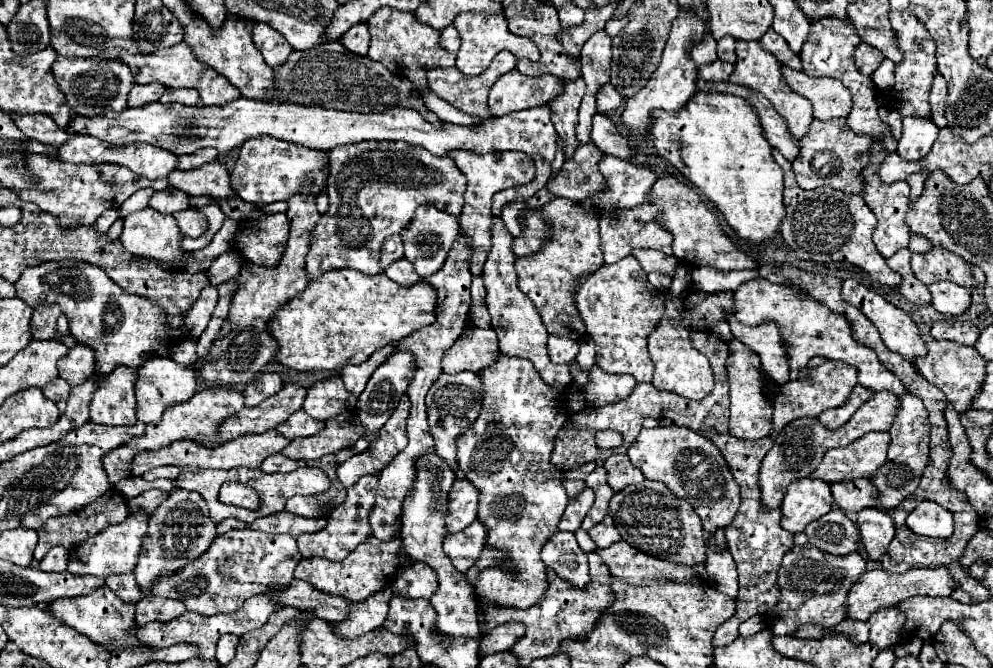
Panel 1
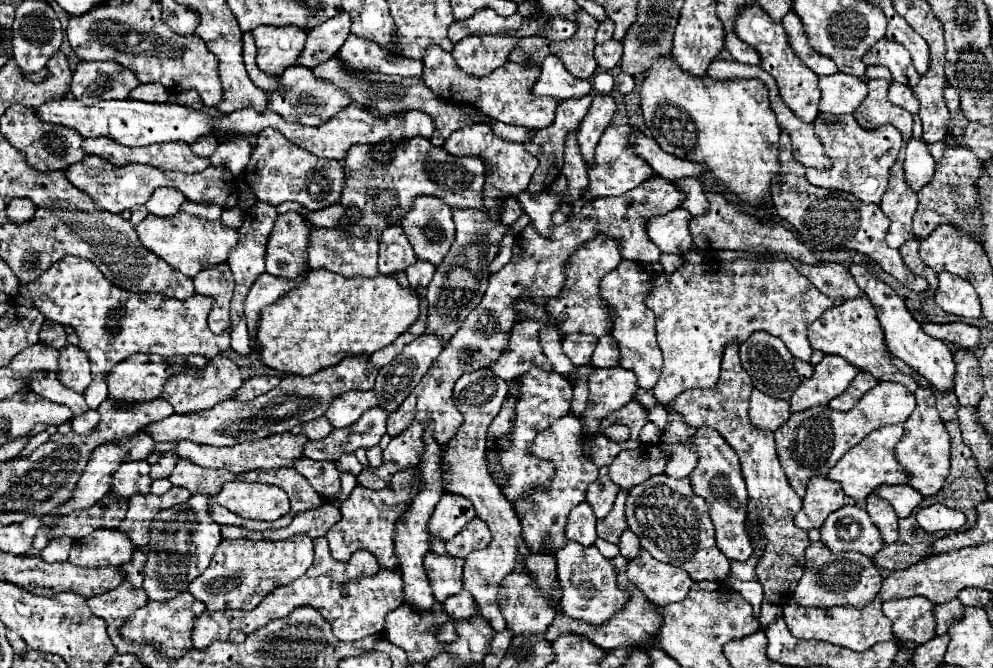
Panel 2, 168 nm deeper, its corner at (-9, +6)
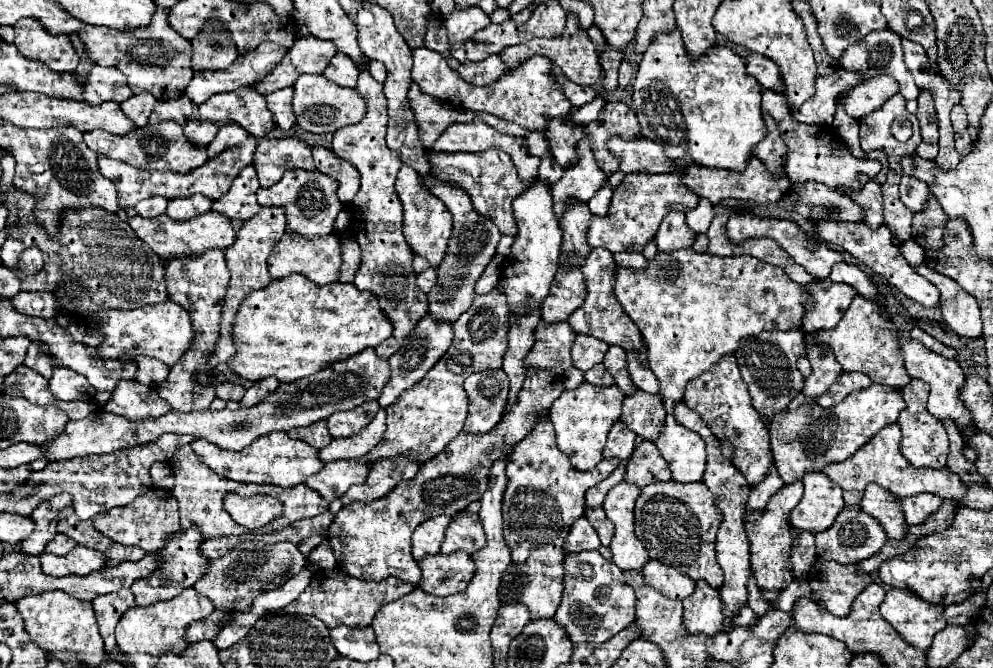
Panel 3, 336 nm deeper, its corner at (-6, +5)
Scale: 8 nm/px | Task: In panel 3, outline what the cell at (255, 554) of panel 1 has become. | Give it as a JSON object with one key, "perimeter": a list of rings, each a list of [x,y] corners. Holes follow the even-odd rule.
{"perimeter":[[[247,540],[227,552],[227,556],[211,560],[207,566],[207,572],[193,586],[195,592],[207,596],[215,608],[223,608],[227,612],[249,612],[257,594],[277,590],[289,578],[297,576],[305,568],[305,556],[291,542],[277,542],[269,546],[257,540]]]}

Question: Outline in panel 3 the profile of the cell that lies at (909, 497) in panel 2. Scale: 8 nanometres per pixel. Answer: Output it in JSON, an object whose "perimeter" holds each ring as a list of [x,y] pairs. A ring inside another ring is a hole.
{"perimeter":[[[923,494],[923,496],[911,496],[911,498],[897,498],[897,504],[899,504],[907,524],[921,524],[931,512],[935,512],[939,508],[941,498]]]}

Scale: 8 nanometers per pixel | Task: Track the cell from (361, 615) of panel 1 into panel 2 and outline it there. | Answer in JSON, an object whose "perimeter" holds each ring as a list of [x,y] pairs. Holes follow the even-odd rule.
{"perimeter":[[[380,569],[372,577],[360,577],[346,583],[336,583],[332,577],[300,577],[294,583],[286,587],[278,587],[278,591],[272,591],[262,599],[262,603],[252,611],[206,611],[196,619],[194,627],[194,647],[202,649],[208,647],[214,641],[226,641],[228,633],[232,629],[240,629],[244,633],[252,633],[254,629],[264,627],[268,621],[290,615],[296,607],[314,607],[322,613],[322,617],[332,625],[334,635],[340,641],[358,641],[368,635],[376,635],[382,631],[382,623],[386,619],[386,613],[394,607],[400,607],[404,601],[402,591],[402,571],[400,569]]]}

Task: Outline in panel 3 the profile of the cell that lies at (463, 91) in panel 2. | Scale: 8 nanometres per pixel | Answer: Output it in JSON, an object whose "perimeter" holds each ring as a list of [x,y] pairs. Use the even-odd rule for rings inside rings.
{"perimeter":[[[421,46],[413,50],[411,76],[425,94],[451,104],[453,108],[489,112],[501,120],[515,122],[527,130],[543,132],[543,128],[547,128],[547,120],[553,120],[555,116],[563,116],[563,114],[567,116],[571,112],[571,102],[559,90],[559,86],[555,84],[549,72],[551,72],[551,62],[547,60],[547,56],[531,56],[521,66],[505,72],[495,84],[471,86],[459,76],[457,70],[447,66],[445,58],[439,52]]]}

